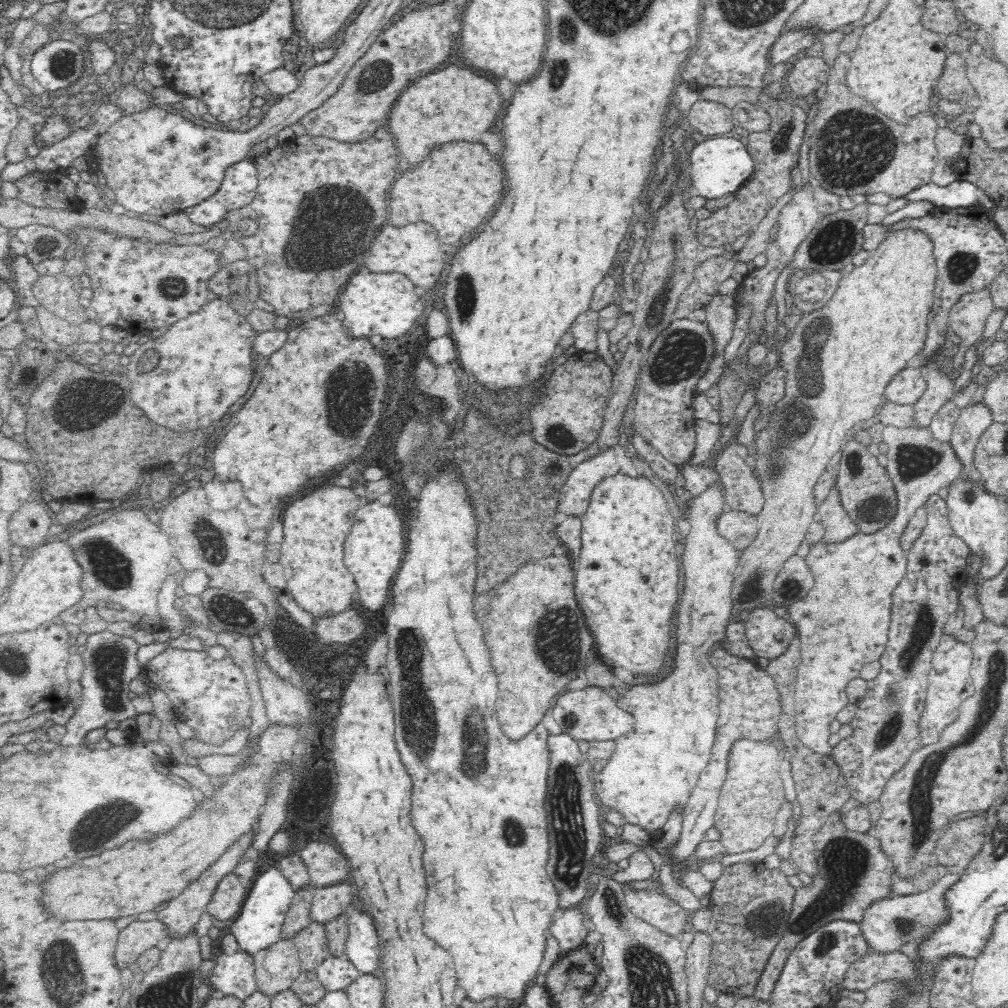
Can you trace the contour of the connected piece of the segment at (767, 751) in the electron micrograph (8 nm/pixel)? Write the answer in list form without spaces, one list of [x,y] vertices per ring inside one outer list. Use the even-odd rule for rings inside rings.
[[[740,740],[734,744],[732,756],[728,760],[728,776],[722,786],[714,824],[721,835],[720,841],[726,853],[740,854],[740,852],[756,850],[773,834],[777,812],[786,798],[780,771],[783,757],[784,751],[780,750],[777,741],[766,744],[766,742]]]

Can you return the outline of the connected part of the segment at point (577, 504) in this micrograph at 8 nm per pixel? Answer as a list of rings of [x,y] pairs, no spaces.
[[[604,446],[597,455],[584,459],[572,469],[560,488],[556,510],[581,517],[588,510],[596,486],[618,473],[620,466],[614,446]]]

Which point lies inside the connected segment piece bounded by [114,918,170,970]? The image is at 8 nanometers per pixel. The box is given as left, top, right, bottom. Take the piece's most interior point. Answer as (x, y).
(139, 936)

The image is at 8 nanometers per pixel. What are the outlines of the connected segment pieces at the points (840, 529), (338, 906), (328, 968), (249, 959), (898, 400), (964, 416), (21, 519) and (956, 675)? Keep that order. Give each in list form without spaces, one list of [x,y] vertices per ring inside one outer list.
[[[835,485],[825,500],[819,504],[817,512],[820,514],[819,522],[825,530],[822,542],[826,545],[841,544],[860,532],[858,525],[841,505],[839,492]]]
[[[350,882],[326,888],[315,888],[310,905],[311,919],[318,924],[329,923],[330,920],[344,913],[352,898]]]
[[[331,955],[314,972],[327,992],[345,990],[360,976],[360,972],[347,959]]]
[[[240,950],[233,954],[222,952],[211,970],[208,984],[211,990],[245,1001],[257,991],[254,969],[253,955]]]
[[[906,367],[902,372],[898,372],[890,384],[886,386],[886,401],[896,404],[913,405],[924,392],[926,392],[927,381],[924,378],[922,367]]]
[[[981,401],[961,409],[961,414],[949,441],[954,456],[957,456],[961,464],[959,480],[974,482],[978,479],[978,472],[973,464],[975,448],[982,433],[986,432],[992,423],[991,412]]]
[[[27,500],[8,520],[11,545],[18,545],[26,552],[43,545],[50,533],[49,516],[42,504]]]
[[[944,634],[940,644],[933,652],[929,672],[929,690],[924,712],[919,722],[923,745],[937,741],[940,731],[957,719],[963,700],[974,694],[975,684],[971,676],[972,661],[973,654],[968,644],[960,642],[952,635]]]

